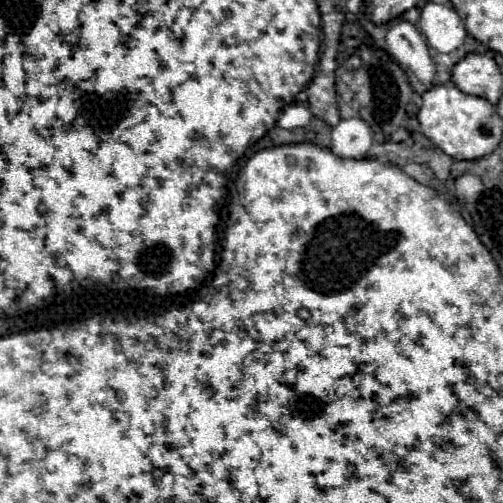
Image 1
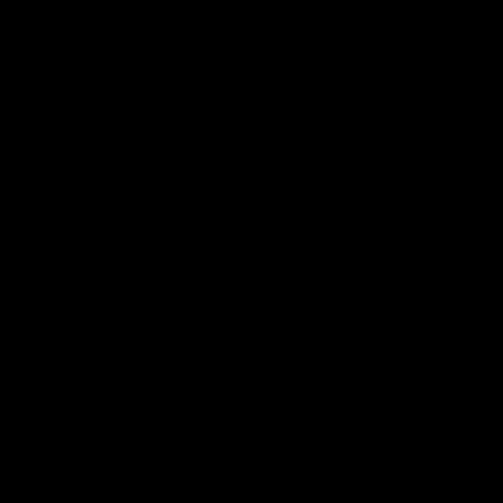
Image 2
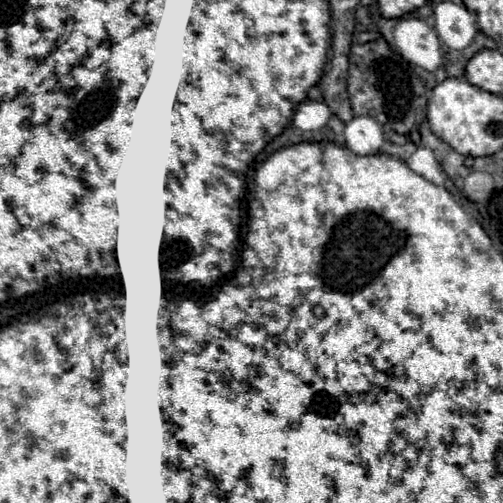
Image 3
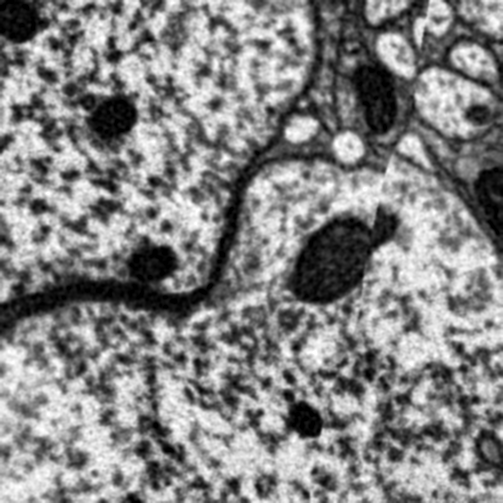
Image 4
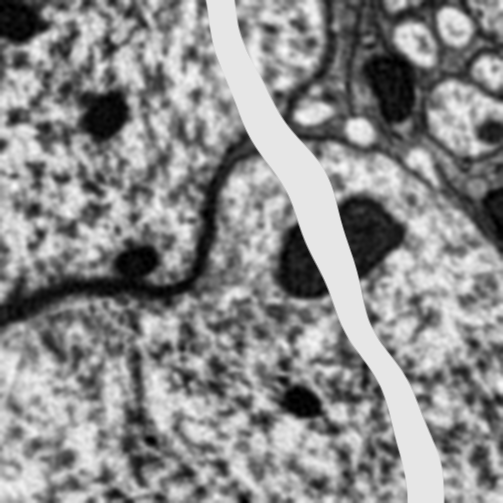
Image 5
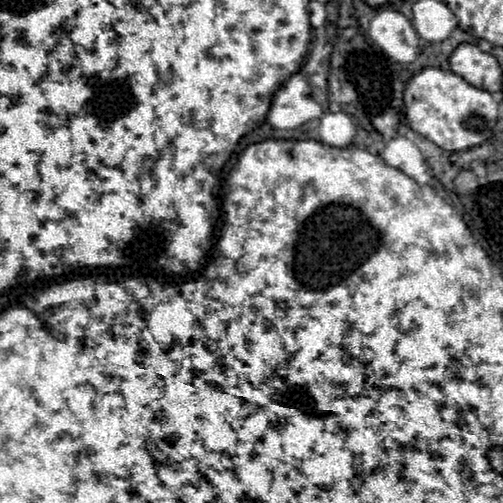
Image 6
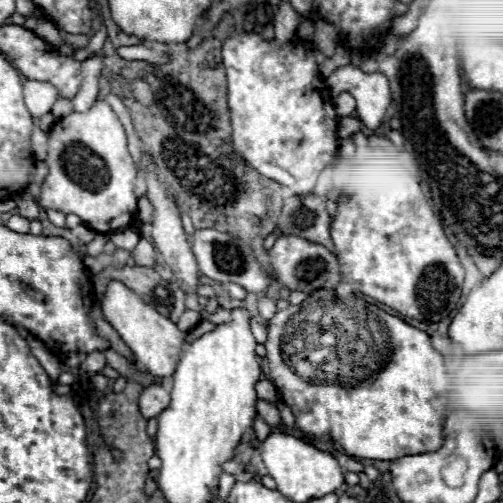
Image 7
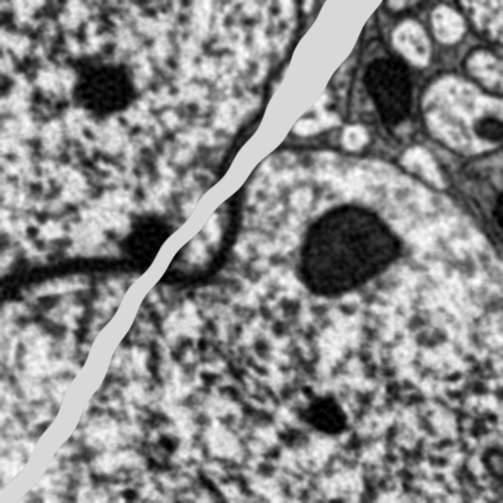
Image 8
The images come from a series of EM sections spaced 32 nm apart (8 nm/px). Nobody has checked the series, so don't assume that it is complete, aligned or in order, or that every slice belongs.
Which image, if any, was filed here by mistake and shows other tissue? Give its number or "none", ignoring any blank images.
7

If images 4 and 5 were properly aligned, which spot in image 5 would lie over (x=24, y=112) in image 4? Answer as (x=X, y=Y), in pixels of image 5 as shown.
(x=21, y=116)

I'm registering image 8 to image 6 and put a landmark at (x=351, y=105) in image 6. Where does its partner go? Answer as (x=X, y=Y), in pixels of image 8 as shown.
(x=371, y=115)

